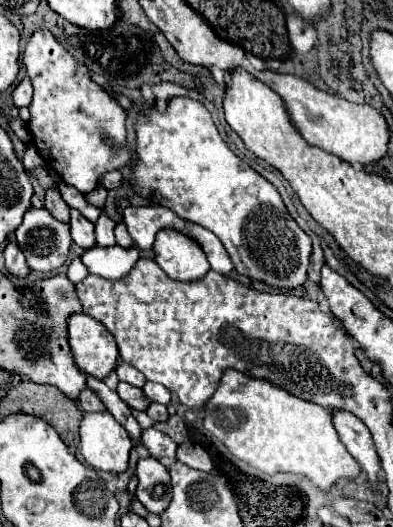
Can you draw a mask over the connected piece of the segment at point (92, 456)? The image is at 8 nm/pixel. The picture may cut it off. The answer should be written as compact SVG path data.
M84 413L80 423L80 453L96 471L124 473L132 439L126 429L108 413Z

